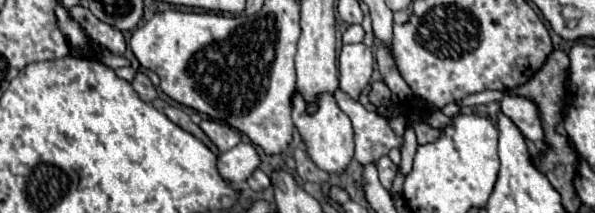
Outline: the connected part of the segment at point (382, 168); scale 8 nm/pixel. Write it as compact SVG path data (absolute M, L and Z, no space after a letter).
M384 155L384 157L380 157L380 161L376 163L376 167L378 167L378 175L380 175L380 183L382 183L382 187L384 187L384 189L390 189L392 179L394 179L394 175L396 175L396 167L394 167L394 163L390 161L388 155Z

